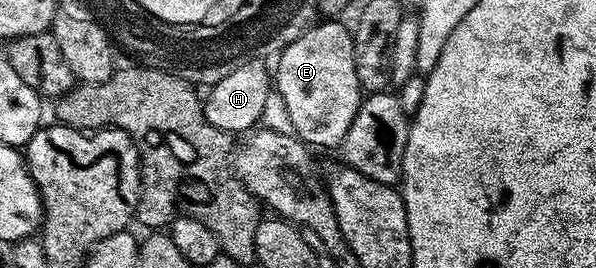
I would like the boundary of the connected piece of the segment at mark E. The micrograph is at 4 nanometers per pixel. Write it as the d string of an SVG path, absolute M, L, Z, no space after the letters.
M325 20L312 27L289 44L280 53L279 66L272 74L272 86L283 97L288 110L292 128L297 137L308 140L311 147L341 147L344 136L348 136L348 128L352 128L352 120L356 120L356 112L362 107L364 91L356 76L356 60L354 59L354 35L346 37L345 27L338 20Z

